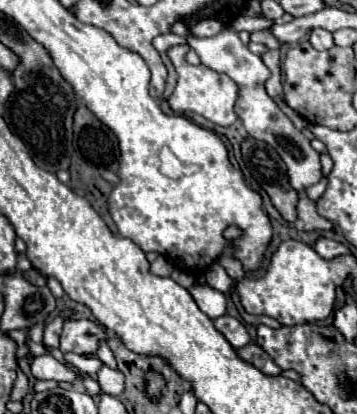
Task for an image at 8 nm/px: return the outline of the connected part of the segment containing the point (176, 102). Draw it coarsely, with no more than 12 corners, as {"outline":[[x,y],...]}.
{"outline":[[190,46],[166,54],[178,72],[168,98],[176,114],[218,126],[236,122],[238,84],[186,62]]}

